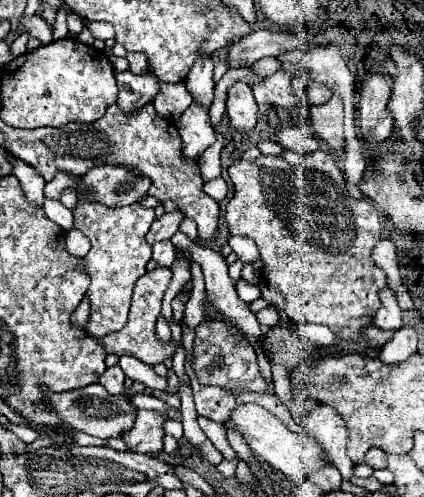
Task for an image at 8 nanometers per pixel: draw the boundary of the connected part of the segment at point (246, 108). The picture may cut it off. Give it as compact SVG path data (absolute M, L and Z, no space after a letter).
M234 83L228 89L226 113L236 131L252 131L258 121L258 103L246 83Z

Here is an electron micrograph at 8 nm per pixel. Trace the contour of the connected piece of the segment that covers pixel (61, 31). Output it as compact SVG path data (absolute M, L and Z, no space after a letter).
M61 10L62 13L57 13L56 23L53 31L53 40L57 41L64 39L68 35L68 28L66 25L67 13L64 10Z

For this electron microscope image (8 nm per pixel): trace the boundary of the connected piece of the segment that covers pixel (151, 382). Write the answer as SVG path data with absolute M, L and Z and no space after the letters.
M122 355L120 357L120 367L122 367L124 375L128 379L132 379L132 381L140 381L146 387L152 387L152 389L158 389L158 391L164 391L166 389L166 379L164 377L158 377L150 365L140 363L134 357Z

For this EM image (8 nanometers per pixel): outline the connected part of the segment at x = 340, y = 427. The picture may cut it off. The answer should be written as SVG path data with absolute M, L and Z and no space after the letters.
M328 405L314 407L304 421L304 429L314 437L328 461L340 471L342 479L350 479L354 463L346 455L346 423L336 409Z

